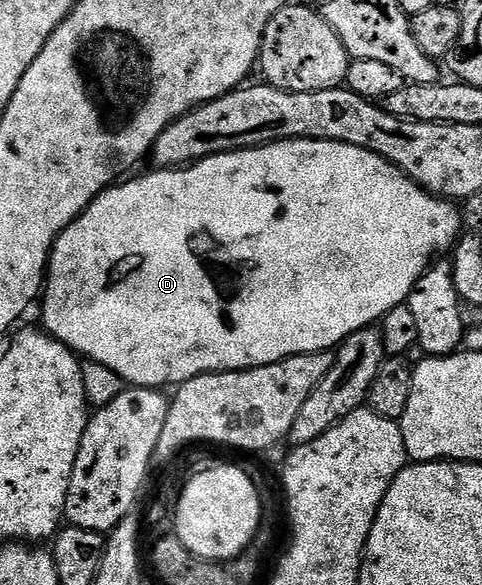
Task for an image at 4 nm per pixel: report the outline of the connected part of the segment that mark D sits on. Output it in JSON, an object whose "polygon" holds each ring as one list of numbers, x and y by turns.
{"polygon":[[283,139,264,147,246,147,244,151,205,157,189,167,151,169,140,179,130,179,102,191,57,237,41,292,41,327,84,360,113,369,124,384,132,387,174,388,213,371,244,371,294,355,338,348,353,333,368,330,382,321,389,309,404,306,433,260,442,256,439,255,442,251,450,252,461,235,461,211,454,202,424,191,385,157,341,141]]}

